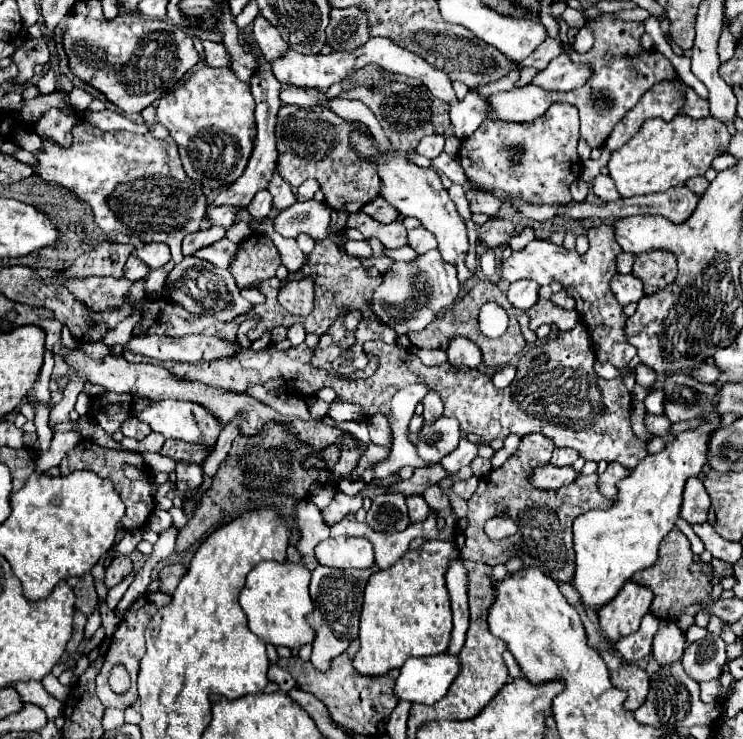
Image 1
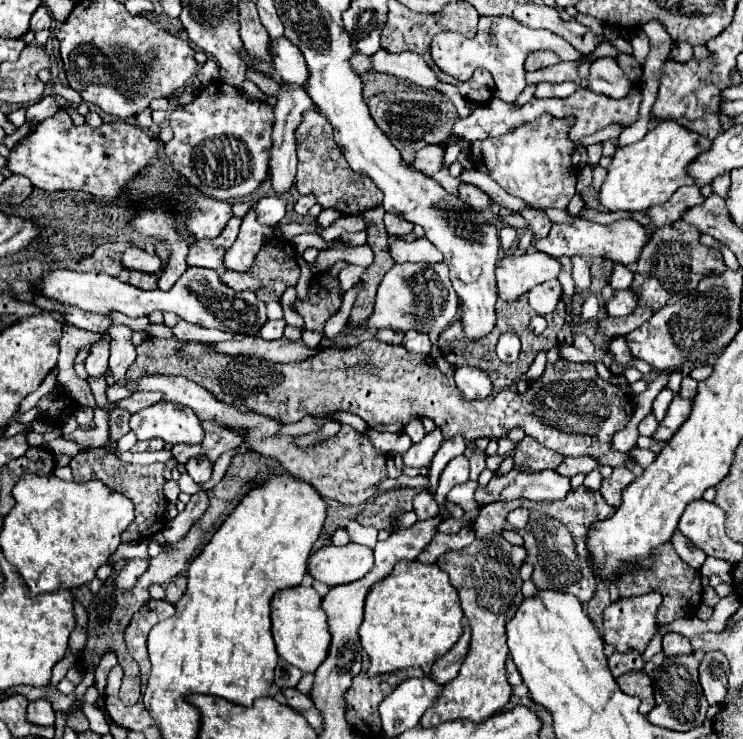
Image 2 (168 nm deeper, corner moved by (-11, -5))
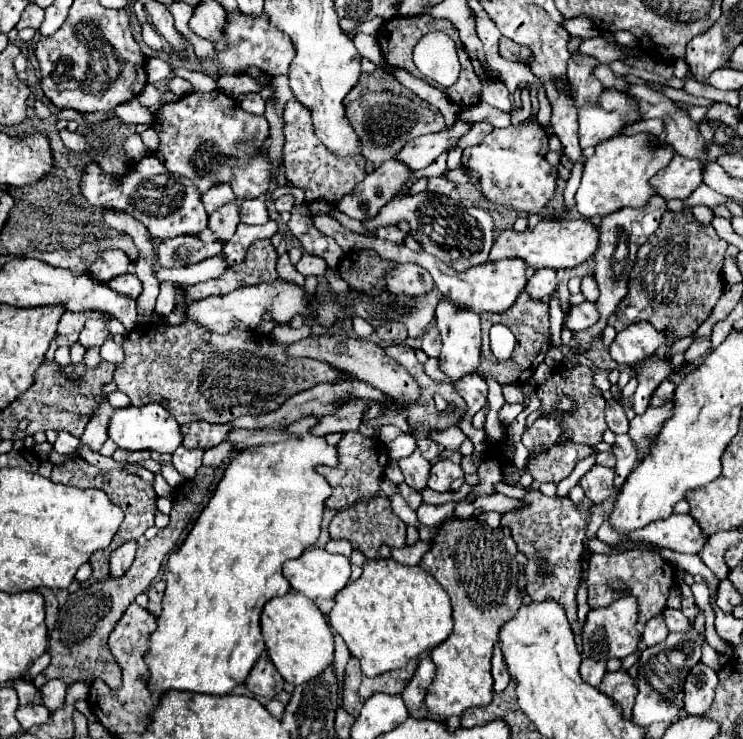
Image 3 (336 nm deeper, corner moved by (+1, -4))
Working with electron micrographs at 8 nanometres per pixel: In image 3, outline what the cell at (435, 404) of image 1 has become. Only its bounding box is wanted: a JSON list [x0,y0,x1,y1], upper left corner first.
[398,448,432,490]

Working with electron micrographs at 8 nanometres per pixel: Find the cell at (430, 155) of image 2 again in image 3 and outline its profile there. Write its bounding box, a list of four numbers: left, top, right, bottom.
[336,160,416,220]

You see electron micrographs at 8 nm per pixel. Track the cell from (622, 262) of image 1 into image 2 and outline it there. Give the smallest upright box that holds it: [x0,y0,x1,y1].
[606,263,634,291]

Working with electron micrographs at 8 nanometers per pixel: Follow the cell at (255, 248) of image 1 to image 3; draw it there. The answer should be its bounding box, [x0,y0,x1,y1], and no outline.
[186,240,278,300]

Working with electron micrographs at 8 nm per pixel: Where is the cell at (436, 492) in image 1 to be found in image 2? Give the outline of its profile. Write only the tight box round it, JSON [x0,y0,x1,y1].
[428,437,466,495]

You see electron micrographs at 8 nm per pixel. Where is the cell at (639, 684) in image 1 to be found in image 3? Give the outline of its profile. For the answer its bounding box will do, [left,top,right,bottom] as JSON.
[598,670,638,720]

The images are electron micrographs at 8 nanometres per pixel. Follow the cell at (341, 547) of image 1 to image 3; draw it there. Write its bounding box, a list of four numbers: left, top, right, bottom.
[284,548,350,600]

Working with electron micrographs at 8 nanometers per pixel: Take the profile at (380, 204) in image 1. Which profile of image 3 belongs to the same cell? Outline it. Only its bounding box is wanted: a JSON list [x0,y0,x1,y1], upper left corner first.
[376,226,406,242]

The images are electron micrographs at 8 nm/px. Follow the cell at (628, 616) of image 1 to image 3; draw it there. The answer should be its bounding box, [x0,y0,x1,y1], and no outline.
[582,596,640,662]

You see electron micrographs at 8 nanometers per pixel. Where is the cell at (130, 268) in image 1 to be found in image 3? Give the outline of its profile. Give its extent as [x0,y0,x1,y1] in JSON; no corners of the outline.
[108,274,142,298]

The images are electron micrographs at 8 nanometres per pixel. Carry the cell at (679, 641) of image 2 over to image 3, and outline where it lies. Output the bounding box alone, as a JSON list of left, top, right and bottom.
[642,616,668,646]

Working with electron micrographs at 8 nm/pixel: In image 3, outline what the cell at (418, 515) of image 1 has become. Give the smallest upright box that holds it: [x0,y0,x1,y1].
[398,482,422,510]

